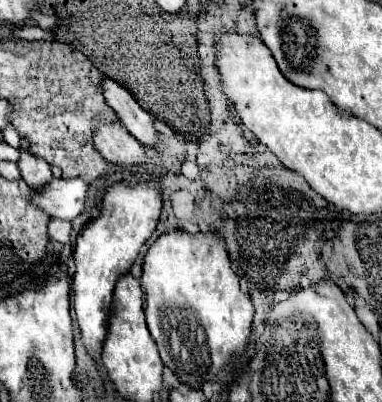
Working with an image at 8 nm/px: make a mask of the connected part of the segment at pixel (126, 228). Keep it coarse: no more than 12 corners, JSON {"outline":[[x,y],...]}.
{"outline":[[161,181],[115,183],[77,235],[73,309],[101,357],[117,279],[155,231]]}

